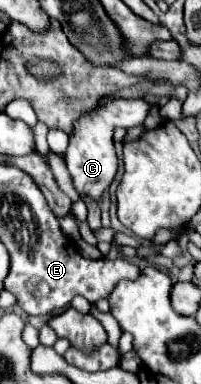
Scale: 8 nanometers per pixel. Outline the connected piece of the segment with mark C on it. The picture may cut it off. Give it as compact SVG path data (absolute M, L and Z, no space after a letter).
M113 97L93 111L85 113L79 121L73 125L73 133L69 135L69 147L65 151L65 163L73 179L73 187L79 195L87 195L93 201L99 201L103 191L109 189L113 183L117 169L119 169L119 159L113 147L113 131L117 127L135 127L145 121L149 113L149 103L145 99L121 99Z

